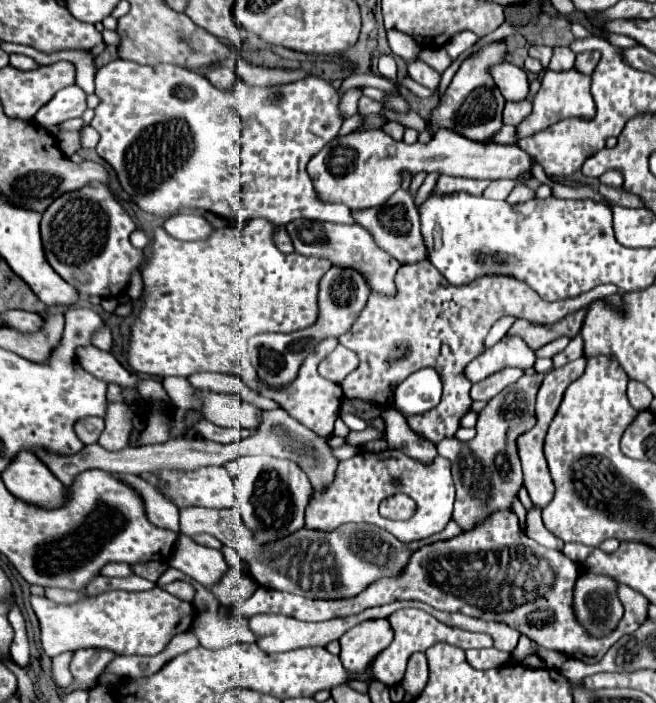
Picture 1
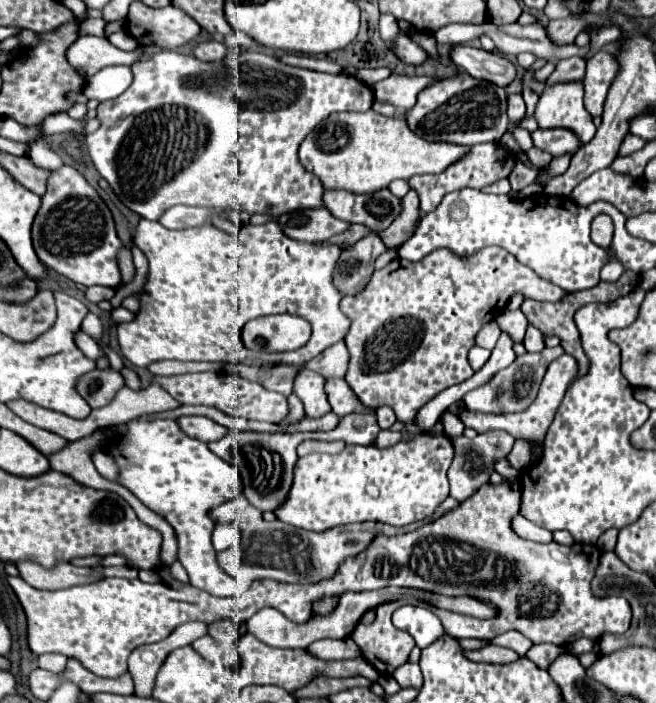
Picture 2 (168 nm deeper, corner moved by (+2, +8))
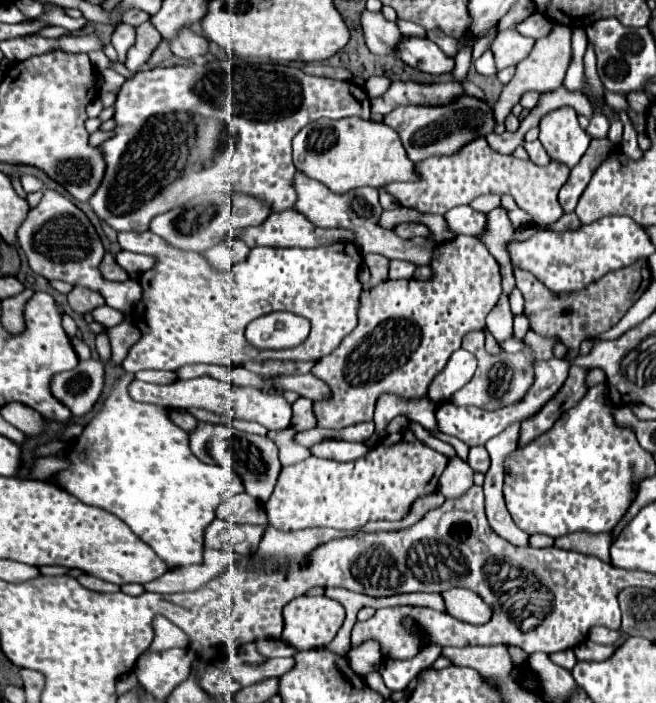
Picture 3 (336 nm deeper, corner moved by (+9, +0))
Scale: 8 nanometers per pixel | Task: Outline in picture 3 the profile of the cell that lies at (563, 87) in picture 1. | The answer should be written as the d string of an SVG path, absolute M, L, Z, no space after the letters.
M558 108L542 116L540 142L552 160L574 168L584 156L590 136L580 128L574 108Z

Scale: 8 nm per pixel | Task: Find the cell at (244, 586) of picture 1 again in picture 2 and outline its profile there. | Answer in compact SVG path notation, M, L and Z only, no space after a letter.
M175 420L129 422L123 438L125 442L121 446L117 442L107 442L103 450L117 460L121 484L175 528L179 540L179 562L185 566L189 582L211 596L243 594L249 586L225 574L217 562L217 552L211 544L215 522L207 514L211 508L241 494L237 470L229 462L215 456L205 442L189 438Z

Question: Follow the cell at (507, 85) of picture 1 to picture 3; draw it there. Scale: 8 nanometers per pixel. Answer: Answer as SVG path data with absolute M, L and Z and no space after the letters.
M402 36L396 46L396 56L404 64L428 74L444 74L454 70L454 60L444 56L444 52L434 42L420 36Z

